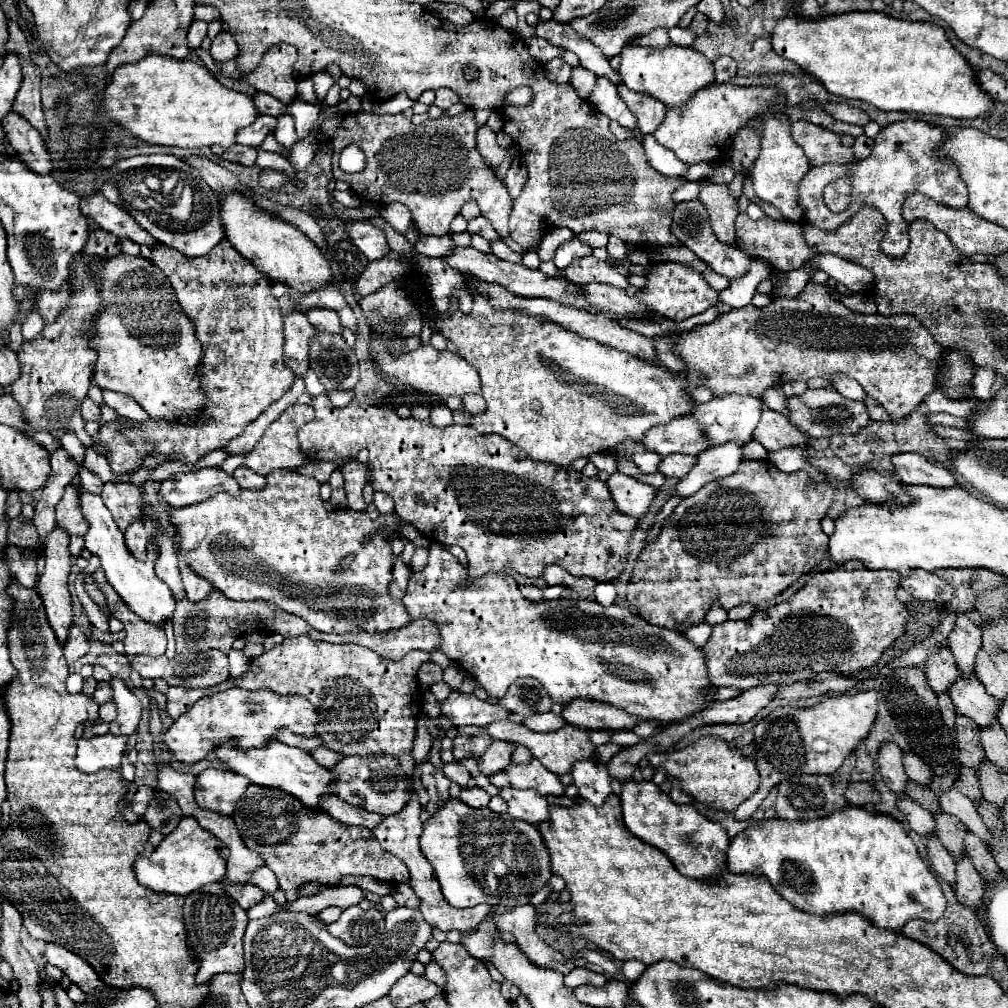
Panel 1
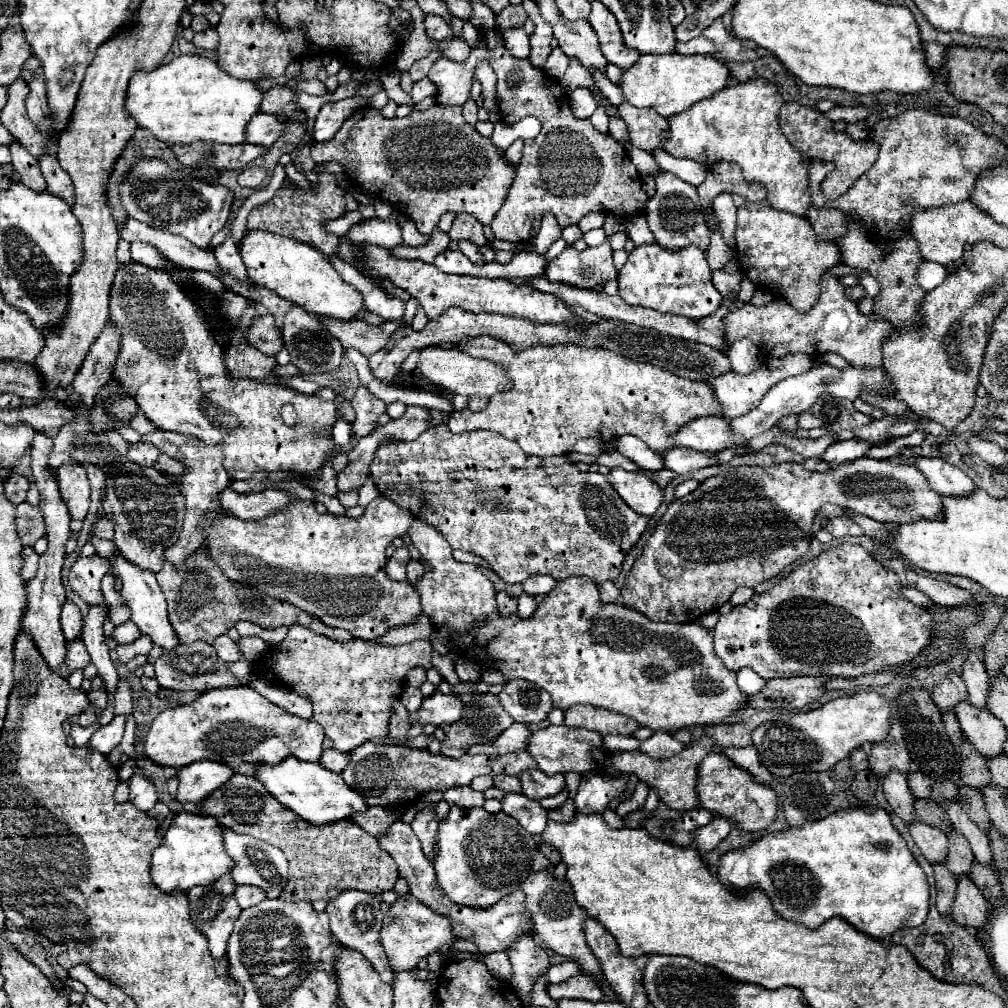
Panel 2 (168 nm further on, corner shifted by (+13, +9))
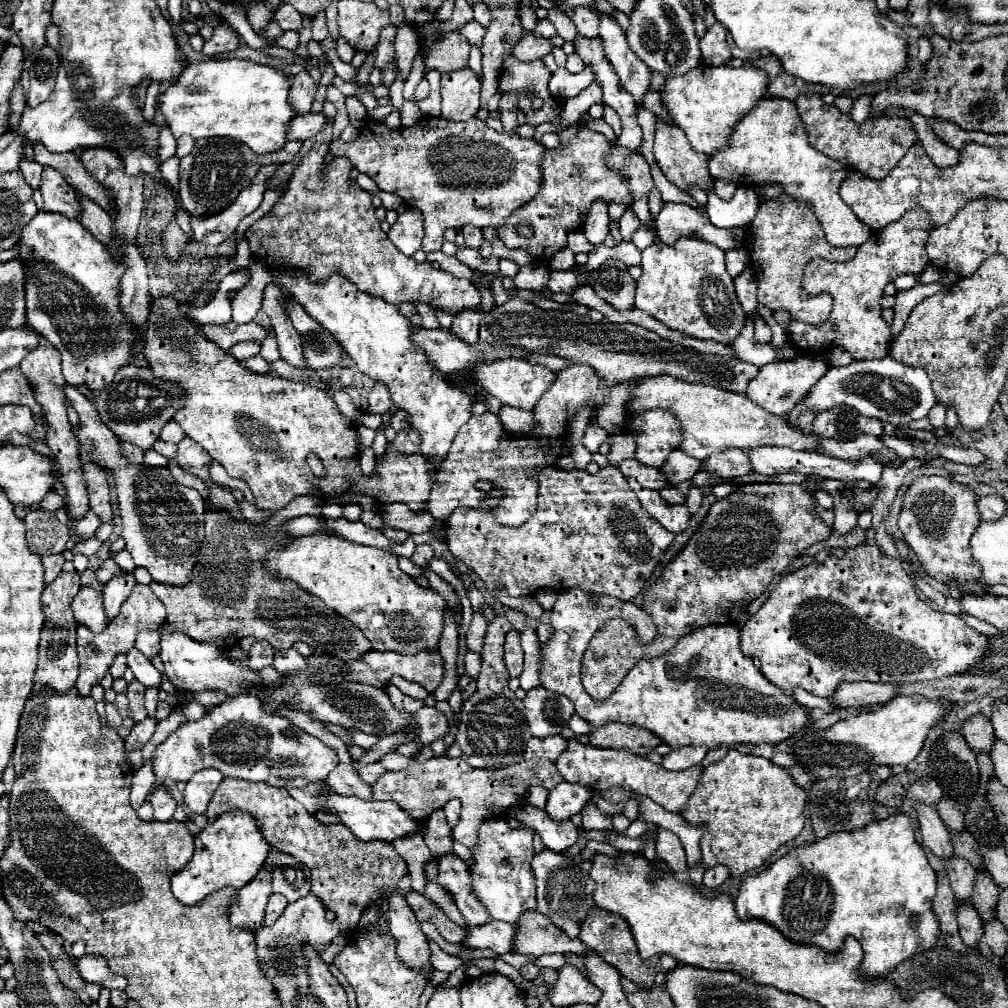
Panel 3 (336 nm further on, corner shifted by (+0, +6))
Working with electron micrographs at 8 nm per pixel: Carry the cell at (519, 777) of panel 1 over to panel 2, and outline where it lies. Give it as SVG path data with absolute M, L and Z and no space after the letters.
M542 770L536 772L522 772L520 774L522 780L522 790L528 798L532 800L542 800L548 796L556 796L558 792L564 790L566 782L564 782L564 774L556 774L556 776L548 776Z

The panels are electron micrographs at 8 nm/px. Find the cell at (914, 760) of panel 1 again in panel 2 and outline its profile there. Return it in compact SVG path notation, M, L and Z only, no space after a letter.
M914 772L908 776L908 786L912 790L912 794L916 798L922 798L922 800L928 800L930 798L930 792L932 792L932 782L928 776L920 774L920 772Z

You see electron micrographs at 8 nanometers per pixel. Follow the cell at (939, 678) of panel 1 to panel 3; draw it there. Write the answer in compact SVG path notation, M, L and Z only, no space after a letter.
M983 713L971 715L971 717L963 723L961 733L963 733L965 741L971 745L971 749L981 749L981 751L989 753L991 741L993 741L993 737L995 737L995 731L993 731L991 721L987 719L987 715L983 715Z

